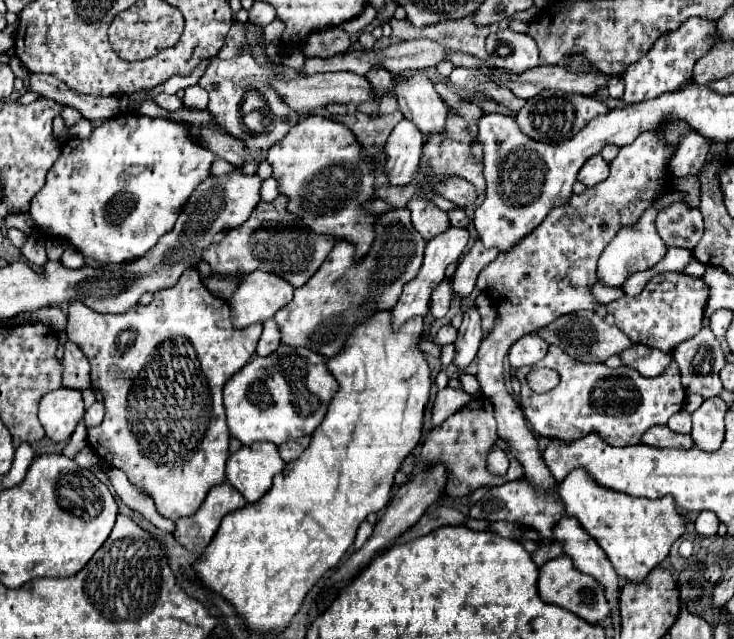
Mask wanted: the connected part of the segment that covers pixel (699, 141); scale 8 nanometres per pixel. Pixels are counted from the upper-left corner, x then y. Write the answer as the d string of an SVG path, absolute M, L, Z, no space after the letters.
M691 131L679 139L677 151L669 163L669 171L673 177L685 177L685 175L697 175L701 167L707 161L709 153L709 141L699 135L697 131Z

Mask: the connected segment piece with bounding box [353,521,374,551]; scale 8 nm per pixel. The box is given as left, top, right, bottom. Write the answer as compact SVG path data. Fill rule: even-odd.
M363 521L363 523L361 523L357 531L357 535L353 545L355 547L354 548L355 551L359 550L364 545L364 543L369 539L369 537L373 532L373 529L374 529L374 526L369 522Z

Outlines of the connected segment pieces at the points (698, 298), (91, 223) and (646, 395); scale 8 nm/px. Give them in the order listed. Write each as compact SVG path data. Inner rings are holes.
M657 273L649 279L645 289L637 297L621 297L605 305L607 313L615 317L615 325L637 345L647 345L671 353L681 341L697 335L703 325L703 309L707 303L709 287L703 279L679 275L679 273Z
M125 113L103 121L89 139L69 139L61 157L49 169L43 189L31 201L31 217L45 235L69 241L77 251L95 261L125 263L145 255L161 235L173 229L179 211L193 187L209 175L213 153L189 137L189 125L169 119L153 119L139 113Z
M549 345L547 355L537 365L559 371L561 381L547 393L535 393L525 381L531 367L517 369L517 379L521 383L519 403L533 431L549 439L575 441L589 433L597 433L613 447L637 445L647 429L653 425L665 425L671 415L681 411L685 401L685 389L681 385L679 367L675 361L671 361L661 375L649 379L637 369L625 365L609 369L603 363L577 363L575 359L569 359L561 347Z

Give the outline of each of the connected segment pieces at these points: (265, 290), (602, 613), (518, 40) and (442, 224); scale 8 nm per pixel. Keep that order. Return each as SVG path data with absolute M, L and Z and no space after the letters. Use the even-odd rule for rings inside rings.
M253 271L243 279L239 289L229 299L231 321L237 329L247 327L249 323L263 323L271 319L291 299L291 283L273 273Z
M559 555L539 569L539 595L545 603L563 607L587 623L599 623L609 615L609 603L605 599L605 591L601 591L601 585L591 575L575 569L569 555Z
M511 29L493 31L487 37L487 51L495 67L509 69L517 75L539 67L539 49L533 37L525 33L515 33Z
M413 197L407 203L407 209L411 211L413 227L423 235L425 241L431 241L441 231L445 231L445 229L451 227L449 215L445 211L441 211L437 205L433 205L431 201L427 201L427 199Z

